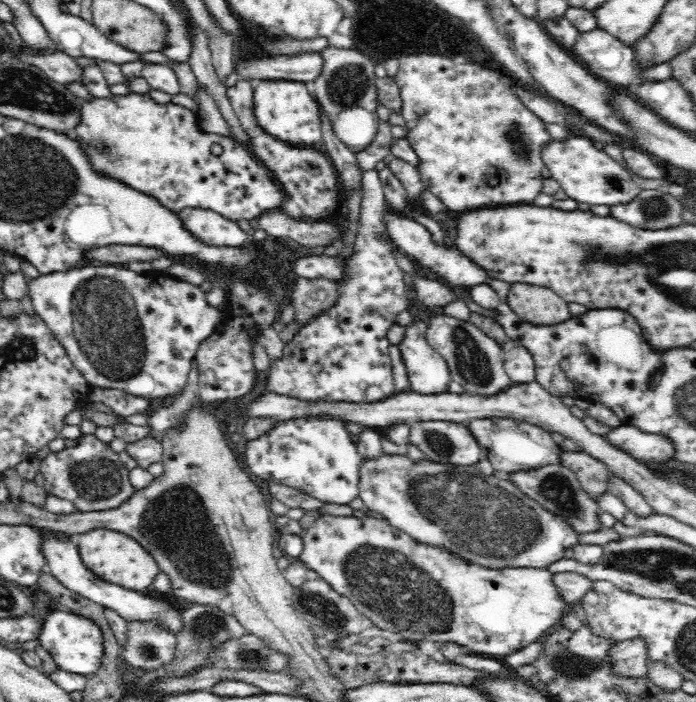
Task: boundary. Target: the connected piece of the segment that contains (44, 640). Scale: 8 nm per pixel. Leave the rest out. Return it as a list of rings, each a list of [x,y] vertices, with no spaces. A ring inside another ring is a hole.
[[[50,609],[43,617],[39,636],[41,645],[48,651],[56,667],[70,674],[91,677],[102,666],[103,646],[99,628],[93,622],[75,614]]]

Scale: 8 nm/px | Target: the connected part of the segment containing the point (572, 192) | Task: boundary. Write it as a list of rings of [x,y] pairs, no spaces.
[[[569,131],[568,136],[564,136],[562,140],[549,137],[539,146],[539,155],[543,166],[548,168],[550,176],[574,201],[586,202],[590,205],[618,204],[628,202],[640,190],[628,171],[612,159],[604,149],[596,148],[594,141],[586,135]]]

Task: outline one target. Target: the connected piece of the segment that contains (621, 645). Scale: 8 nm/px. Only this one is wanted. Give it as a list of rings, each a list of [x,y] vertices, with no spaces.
[[[644,637],[629,638],[616,644],[612,650],[616,668],[624,675],[643,675],[647,672],[648,640]]]

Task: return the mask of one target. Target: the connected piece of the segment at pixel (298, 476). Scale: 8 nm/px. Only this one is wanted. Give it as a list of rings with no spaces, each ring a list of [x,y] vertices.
[[[331,418],[282,420],[263,436],[248,440],[249,471],[268,483],[283,484],[329,504],[349,505],[359,496],[358,468],[362,457],[350,440],[344,422]]]

